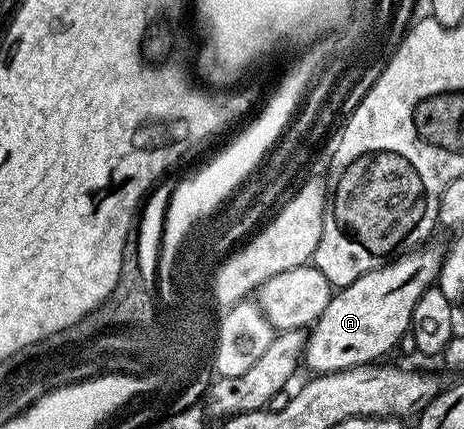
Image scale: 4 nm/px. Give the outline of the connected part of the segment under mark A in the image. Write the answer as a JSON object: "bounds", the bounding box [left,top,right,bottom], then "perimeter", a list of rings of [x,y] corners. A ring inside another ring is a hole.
{"bounds":[305,245,443,374],"perimeter":[[[428,245],[390,260],[388,265],[382,265],[381,268],[355,279],[355,283],[338,288],[330,296],[327,307],[312,326],[306,346],[305,361],[314,369],[314,374],[334,373],[356,365],[368,365],[400,346],[402,335],[410,332],[415,303],[419,303],[423,291],[438,280],[441,271],[443,253],[441,255],[435,246]]]}

